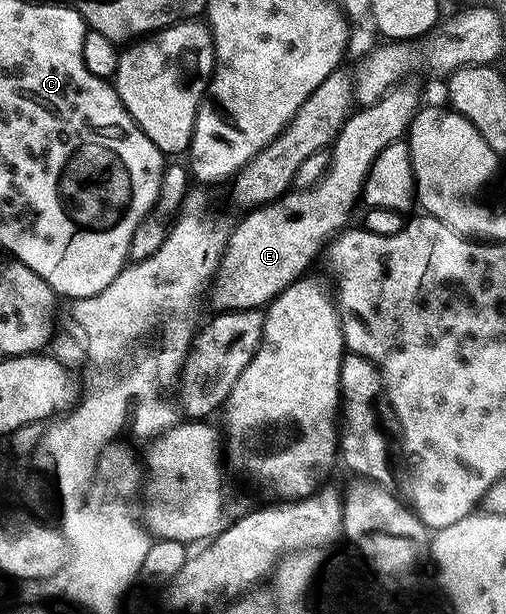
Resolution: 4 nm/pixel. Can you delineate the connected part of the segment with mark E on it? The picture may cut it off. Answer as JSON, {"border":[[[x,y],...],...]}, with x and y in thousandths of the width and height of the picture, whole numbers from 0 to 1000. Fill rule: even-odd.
{"border":[[[789,137],[773,142],[765,153],[739,171],[713,174],[708,181],[694,184],[666,223],[660,226],[646,272],[632,290],[607,306],[585,306],[565,311],[545,327],[532,329],[492,340],[488,349],[464,370],[458,368],[449,383],[445,410],[439,412],[437,430],[417,461],[411,489],[419,492],[423,505],[500,505],[516,503],[559,474],[569,463],[599,451],[617,423],[638,409],[652,386],[668,379],[690,362],[692,345],[713,321],[717,300],[723,296],[727,274],[735,261],[767,235],[789,230],[810,207],[830,173],[824,150],[804,137]]]}

